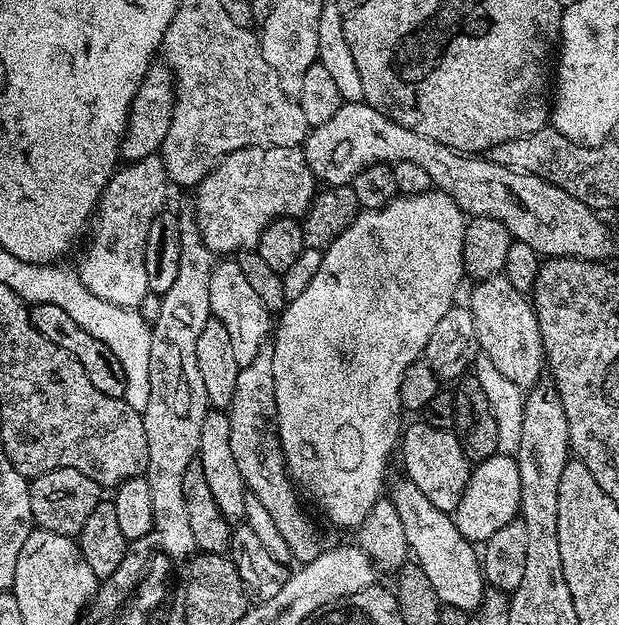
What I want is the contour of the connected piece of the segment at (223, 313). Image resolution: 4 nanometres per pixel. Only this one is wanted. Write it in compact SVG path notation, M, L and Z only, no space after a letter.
M238 260L220 261L223 262L220 265L218 262L209 275L209 307L212 318L219 321L225 327L225 331L229 331L229 343L233 343L233 355L242 367L253 363L259 350L264 348L269 337L269 330L273 325L273 317L261 303L261 299L257 299L253 287L249 287Z

